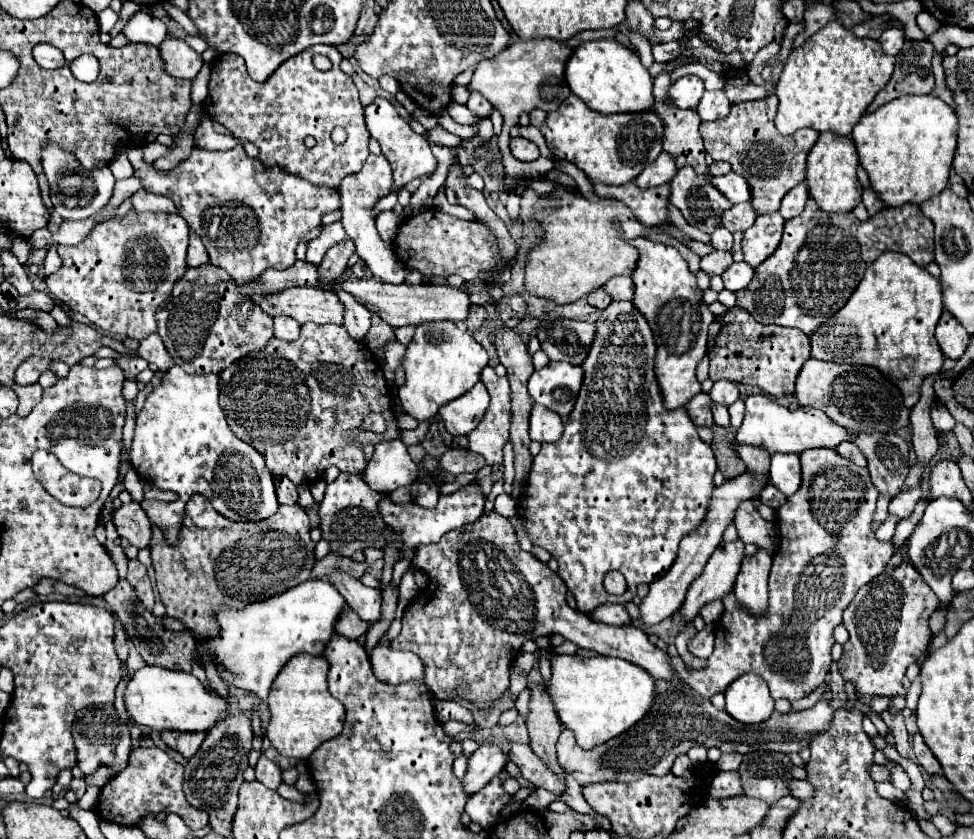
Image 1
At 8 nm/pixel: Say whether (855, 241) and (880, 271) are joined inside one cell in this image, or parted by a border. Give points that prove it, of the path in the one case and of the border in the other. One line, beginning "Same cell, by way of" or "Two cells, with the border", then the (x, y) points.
Two cells, with the border (851, 298), (852, 293), (858, 287), (858, 283), (863, 279), (867, 268), (872, 263), (875, 263), (882, 253), (891, 251), (906, 254), (920, 267)

